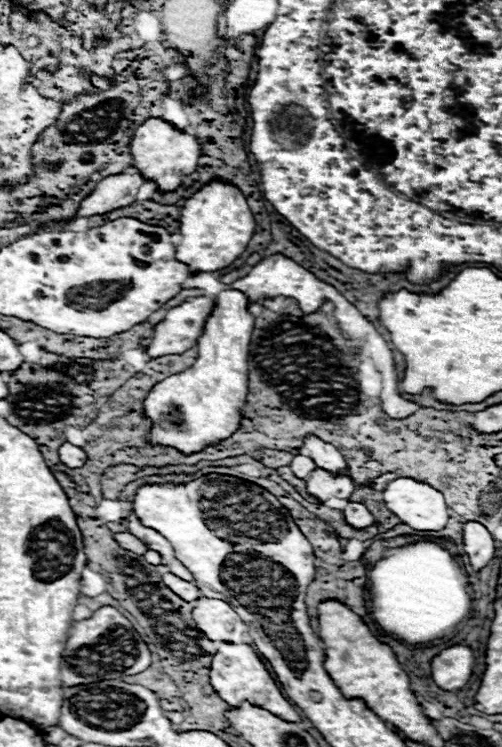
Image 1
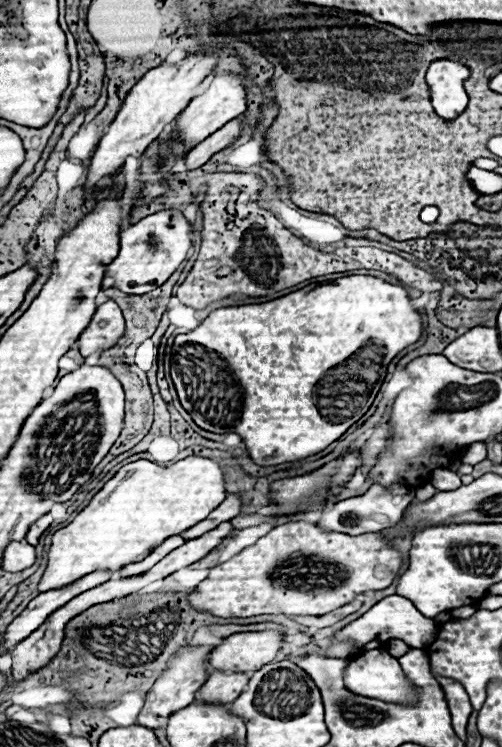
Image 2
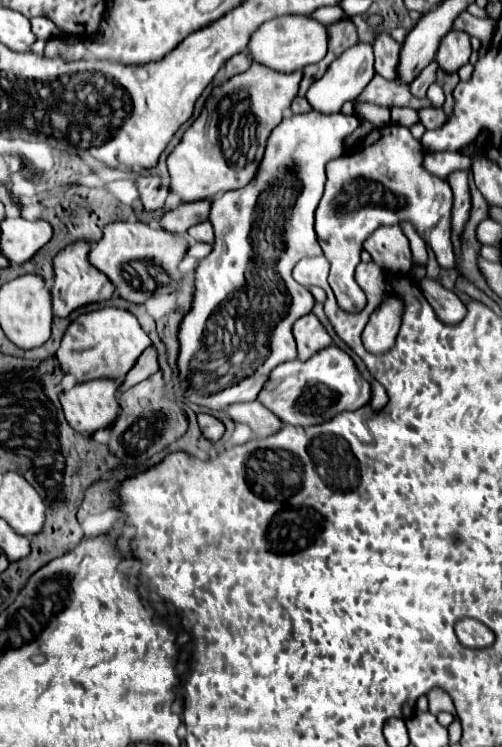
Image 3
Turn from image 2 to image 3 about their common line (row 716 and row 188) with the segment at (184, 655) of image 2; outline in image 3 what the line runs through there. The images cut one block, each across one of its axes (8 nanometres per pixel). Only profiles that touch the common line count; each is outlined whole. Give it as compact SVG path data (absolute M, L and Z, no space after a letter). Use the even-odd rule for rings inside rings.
M136 176L140 200L146 210L158 210L168 198L168 186L162 184L158 176Z

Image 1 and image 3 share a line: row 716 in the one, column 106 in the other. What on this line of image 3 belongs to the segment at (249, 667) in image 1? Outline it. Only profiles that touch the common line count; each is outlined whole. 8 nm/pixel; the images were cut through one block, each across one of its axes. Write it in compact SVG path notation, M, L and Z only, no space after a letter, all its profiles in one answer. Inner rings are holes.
M76 242L76 244L64 248L54 258L56 282L52 288L52 310L54 310L54 316L58 316L58 318L66 318L68 314L72 314L74 310L78 310L82 306L104 302L114 292L114 286L110 284L110 280L102 272L98 272L94 266L90 266L90 262L88 262L90 248L92 248L92 244L88 244L88 242Z

